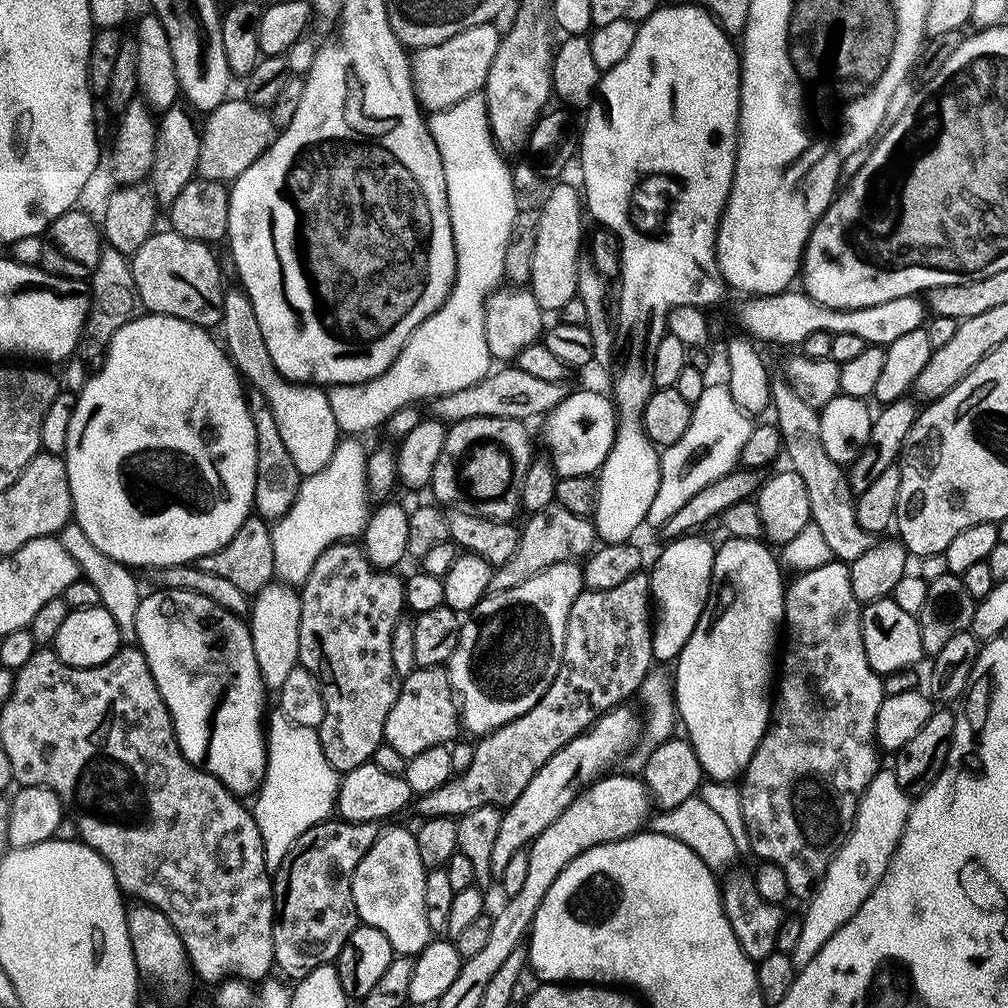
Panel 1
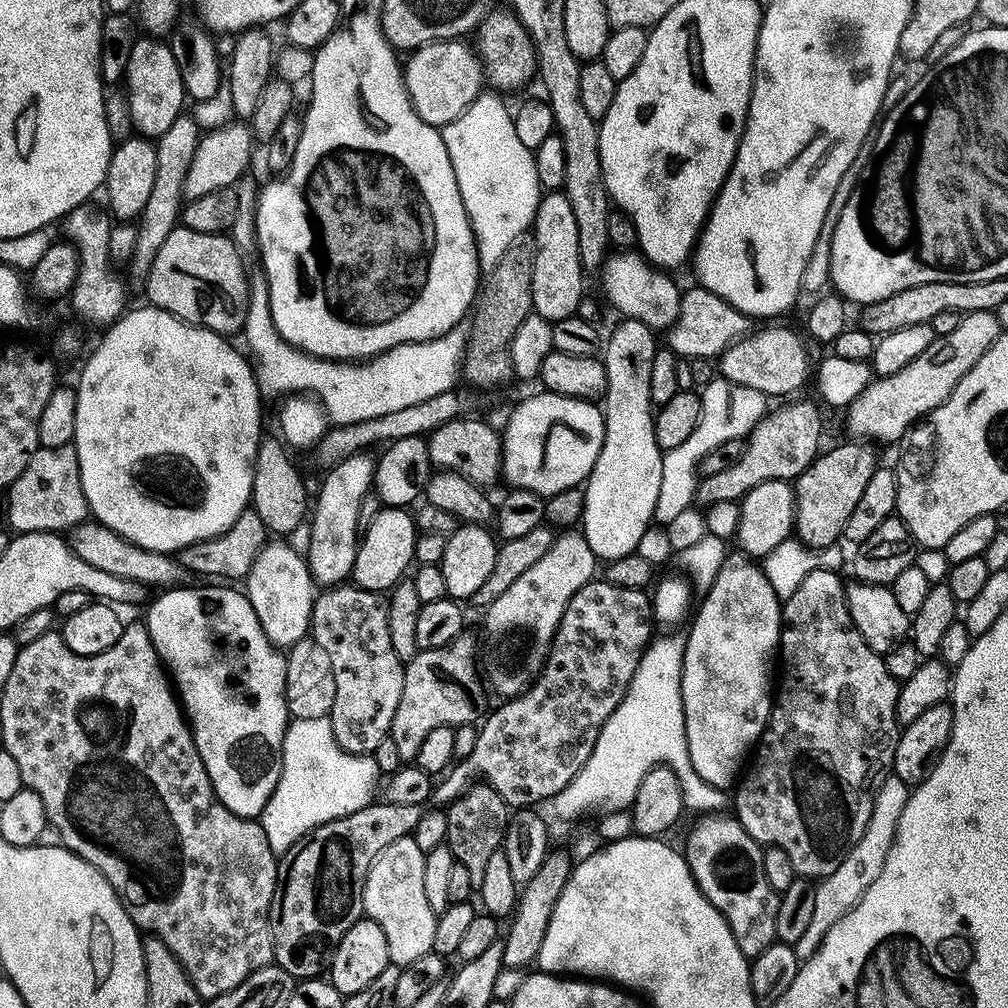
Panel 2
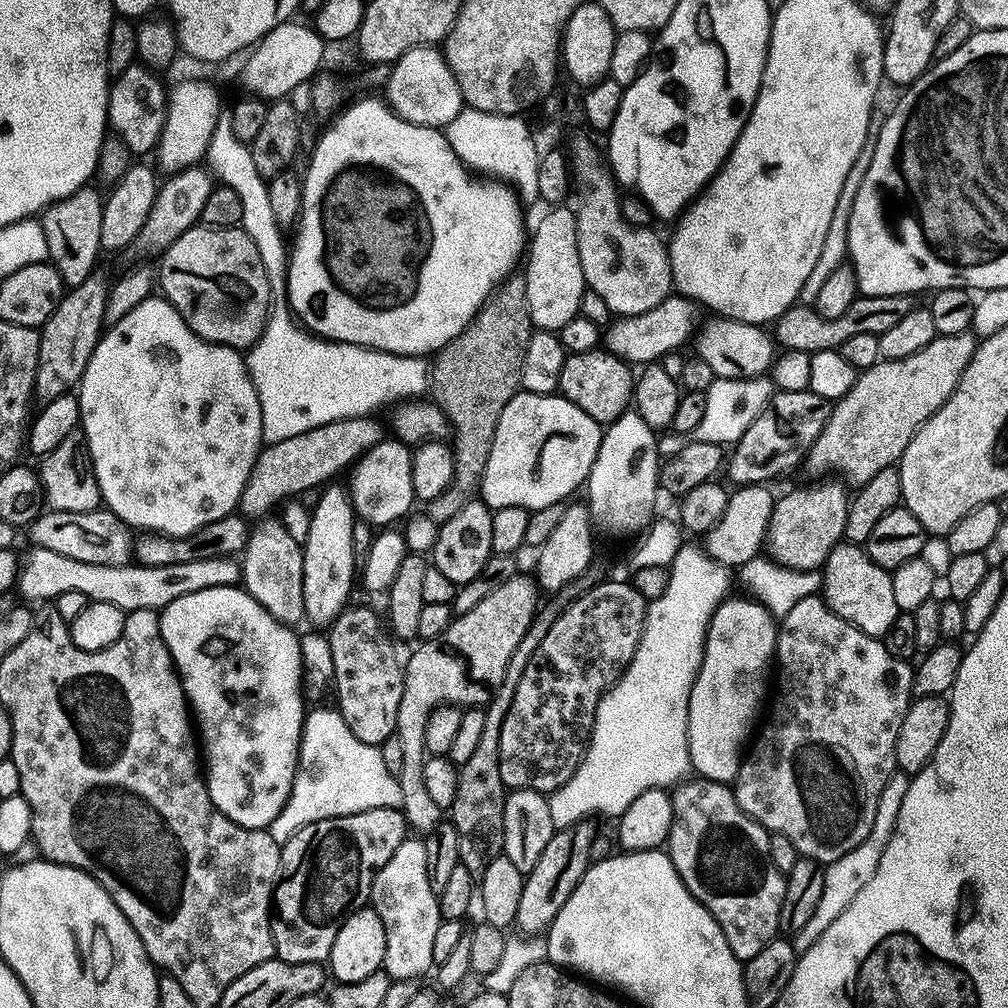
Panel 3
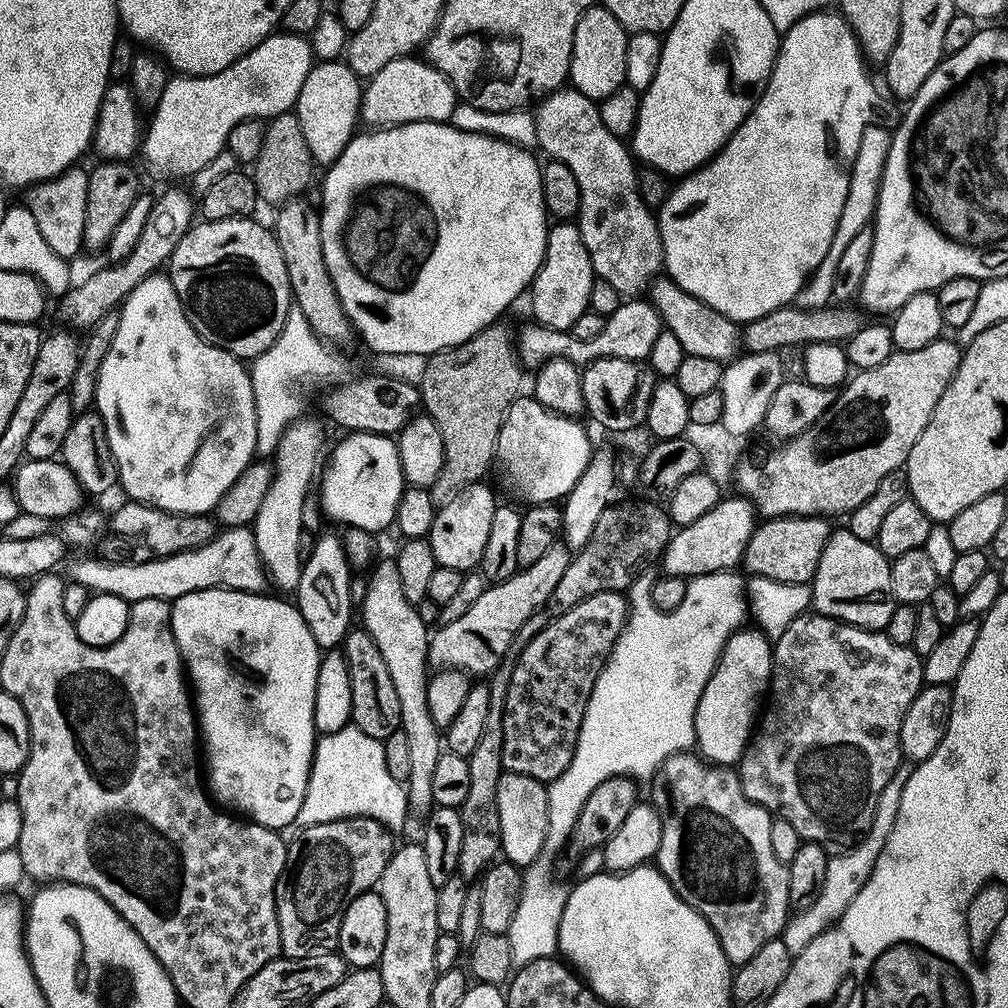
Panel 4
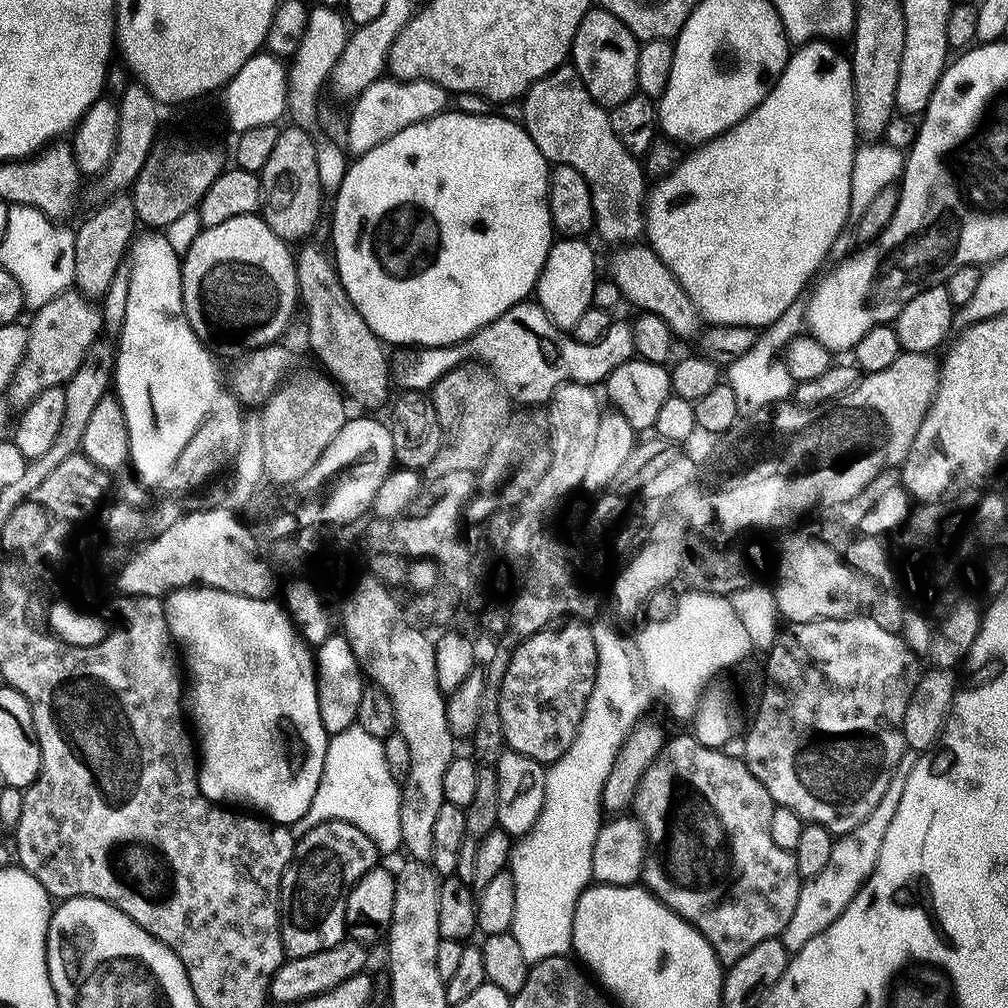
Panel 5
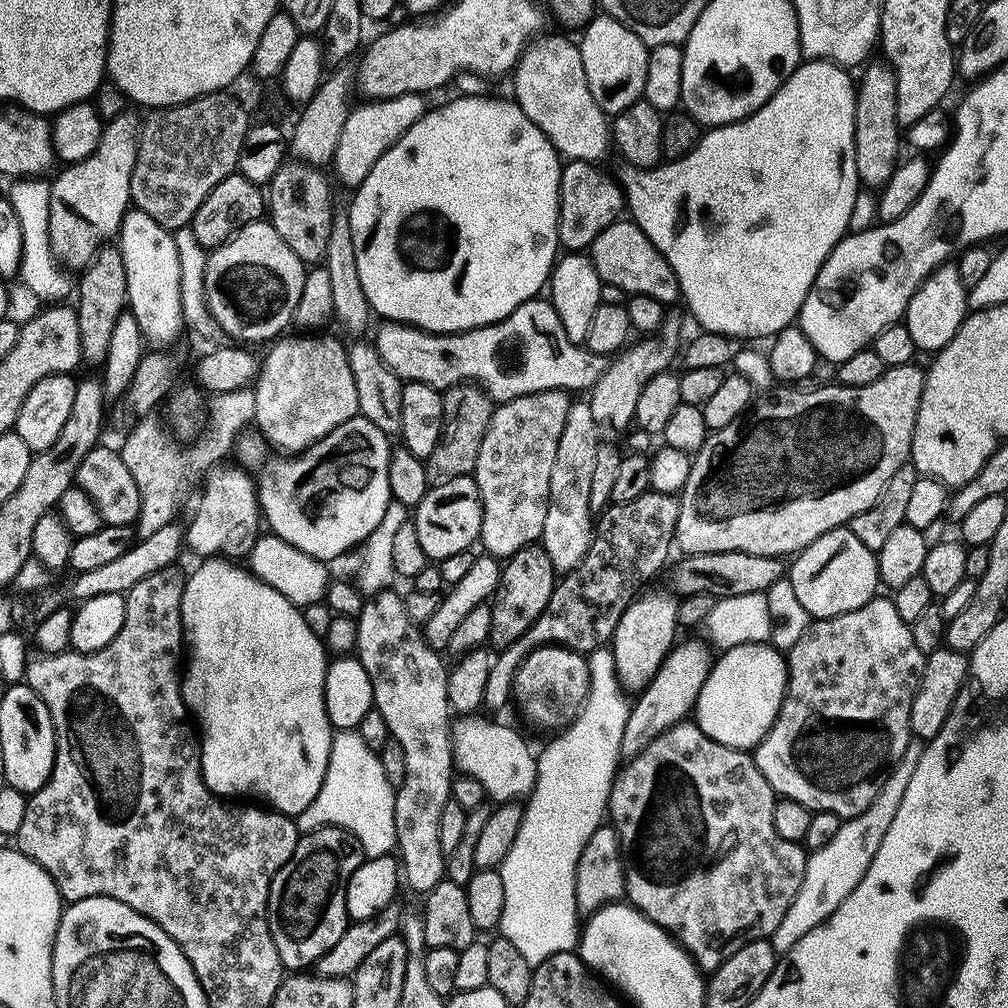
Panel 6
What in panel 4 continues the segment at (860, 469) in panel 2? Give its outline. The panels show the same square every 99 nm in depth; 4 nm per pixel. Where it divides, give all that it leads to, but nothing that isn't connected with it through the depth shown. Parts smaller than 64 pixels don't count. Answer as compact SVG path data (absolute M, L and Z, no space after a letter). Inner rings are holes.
M774 516L764 518L750 534L742 568L749 577L761 576L774 582L811 585L818 570L818 558L826 550L830 535L829 521L823 516Z

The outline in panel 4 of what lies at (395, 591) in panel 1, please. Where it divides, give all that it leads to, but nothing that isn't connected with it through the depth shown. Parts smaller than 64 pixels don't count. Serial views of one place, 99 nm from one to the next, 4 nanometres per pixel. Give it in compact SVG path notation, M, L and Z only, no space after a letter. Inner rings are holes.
M363 626L353 627L342 643L342 653L346 666L349 667L351 701L353 703L351 723L363 734L383 742L390 741L392 735L401 731L400 707L398 694L394 690L394 682L390 678L390 670L386 670L386 662L374 646L374 638Z

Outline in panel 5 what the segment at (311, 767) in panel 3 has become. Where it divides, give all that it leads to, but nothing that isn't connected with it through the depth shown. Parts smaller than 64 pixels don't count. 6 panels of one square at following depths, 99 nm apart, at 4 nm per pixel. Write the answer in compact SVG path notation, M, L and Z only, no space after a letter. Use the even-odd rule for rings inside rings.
M357 724L331 735L318 790L314 790L310 810L306 810L298 822L290 825L293 836L302 837L327 820L341 820L358 826L362 834L376 843L377 853L398 851L404 840L404 824L400 821L401 785L390 770L384 747L383 741L367 734Z

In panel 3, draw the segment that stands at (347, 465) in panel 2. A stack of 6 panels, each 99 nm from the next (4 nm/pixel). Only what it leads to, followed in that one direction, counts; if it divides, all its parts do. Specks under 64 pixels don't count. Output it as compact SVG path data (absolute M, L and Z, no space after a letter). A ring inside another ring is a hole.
M338 482L327 485L320 493L320 498L311 509L308 538L302 545L302 592L305 619L311 621L313 627L326 628L347 607L352 582L356 580L352 554L352 530L356 515L349 491Z

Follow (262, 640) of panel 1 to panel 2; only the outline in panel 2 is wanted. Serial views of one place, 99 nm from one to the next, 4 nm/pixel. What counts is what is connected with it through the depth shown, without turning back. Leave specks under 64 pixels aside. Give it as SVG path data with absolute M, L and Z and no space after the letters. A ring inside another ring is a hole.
M276 538L265 544L258 558L254 558L254 566L250 566L247 584L246 595L250 606L254 606L254 614L266 638L277 649L287 650L309 635L318 585L312 580L307 559L291 543Z

